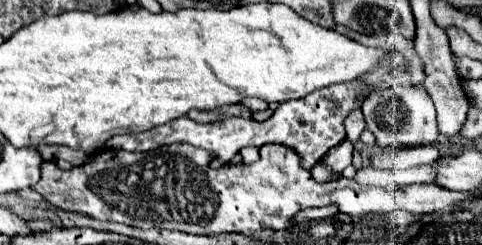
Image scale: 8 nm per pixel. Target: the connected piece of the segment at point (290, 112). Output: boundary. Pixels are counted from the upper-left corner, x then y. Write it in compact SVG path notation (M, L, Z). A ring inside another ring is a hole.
M360 81L336 83L336 85L328 85L324 89L316 89L302 99L286 101L286 103L278 105L274 115L264 123L248 121L242 117L230 117L224 121L216 121L212 125L202 125L188 117L180 117L176 121L170 121L168 125L160 125L150 131L132 133L132 135L116 135L108 141L108 147L124 149L124 151L152 151L152 149L158 149L158 147L170 145L170 143L188 143L188 145L194 145L194 147L214 153L216 155L216 159L212 161L214 165L224 165L242 147L248 147L248 145L262 147L266 143L278 143L278 145L286 145L286 147L294 149L300 155L300 159L306 161L306 169L312 169L316 163L322 161L322 157L332 147L336 147L338 143L342 143L346 139L344 117L352 109L362 105L364 89L366 89L366 85L362 85Z

